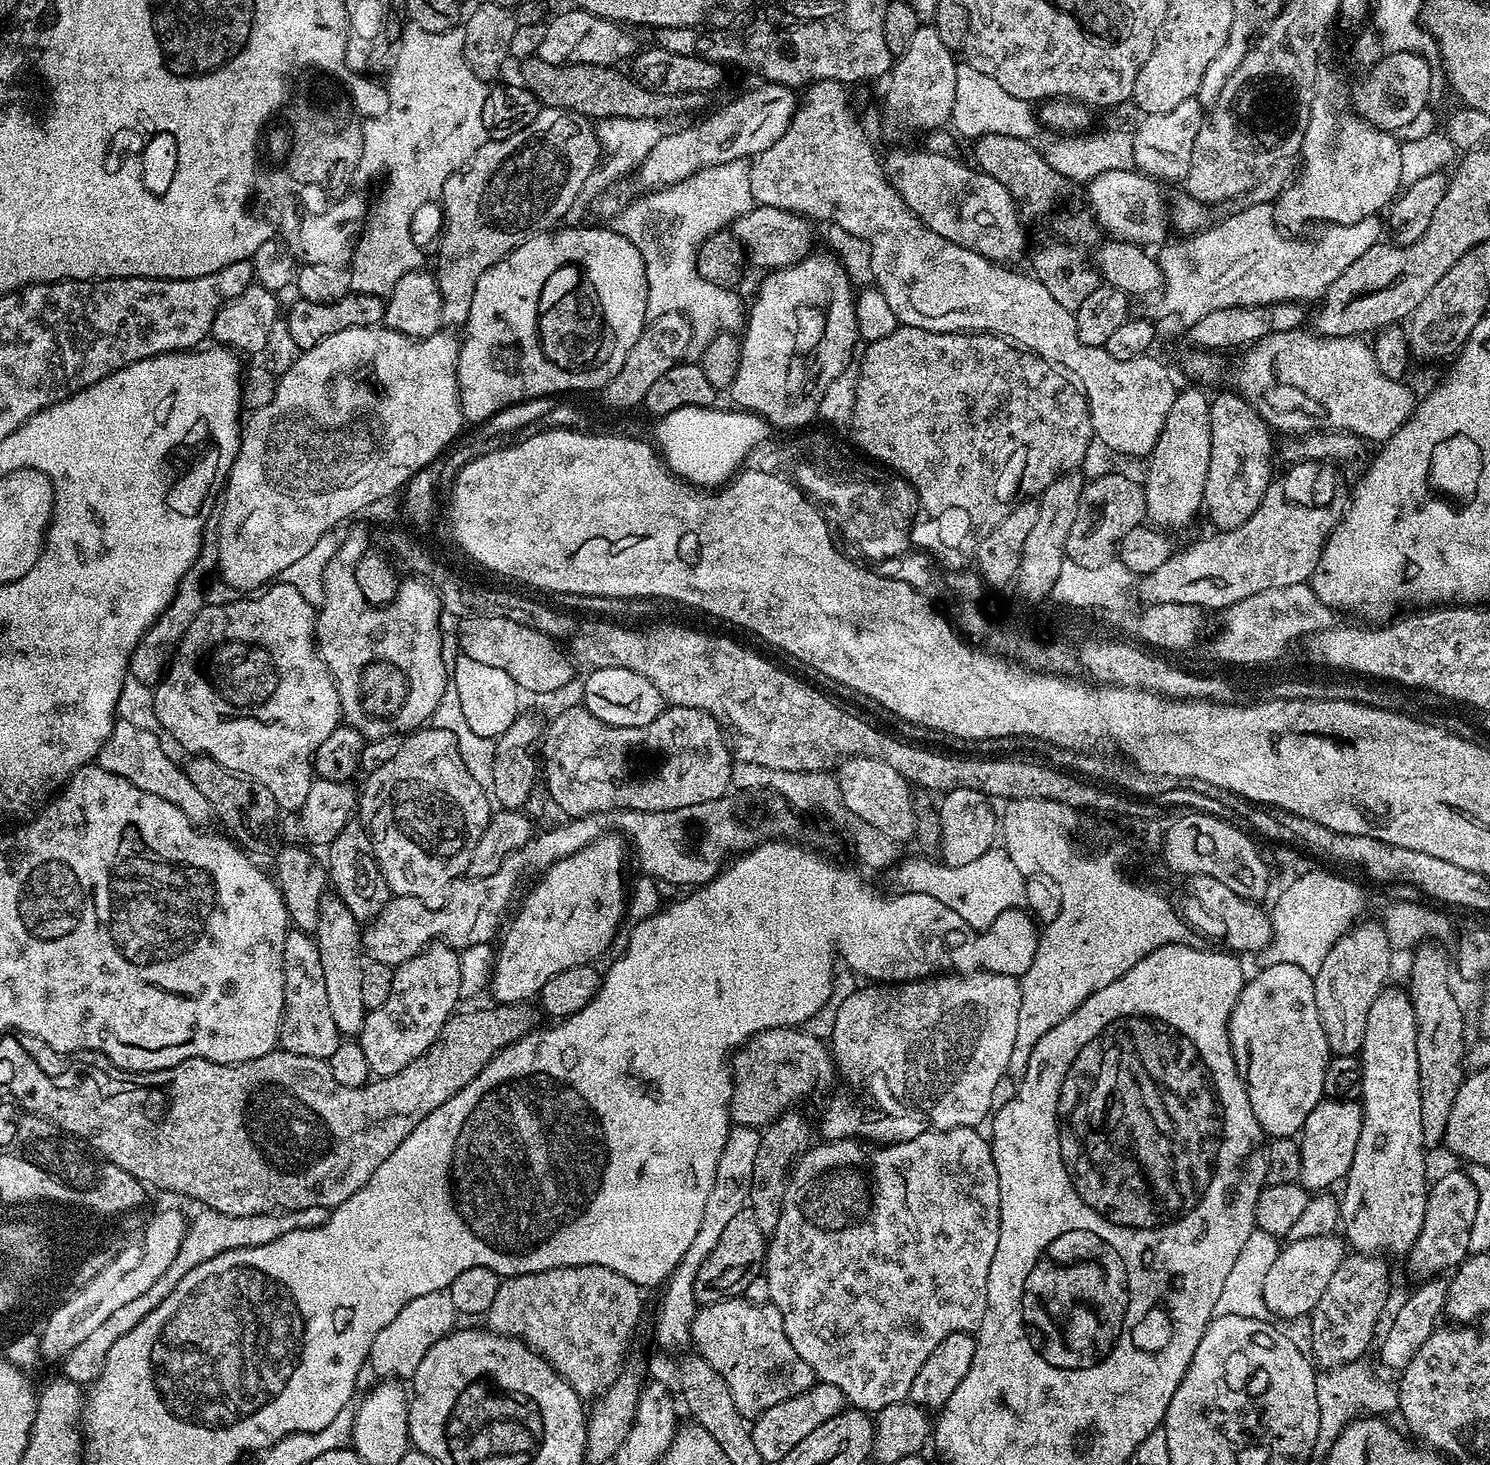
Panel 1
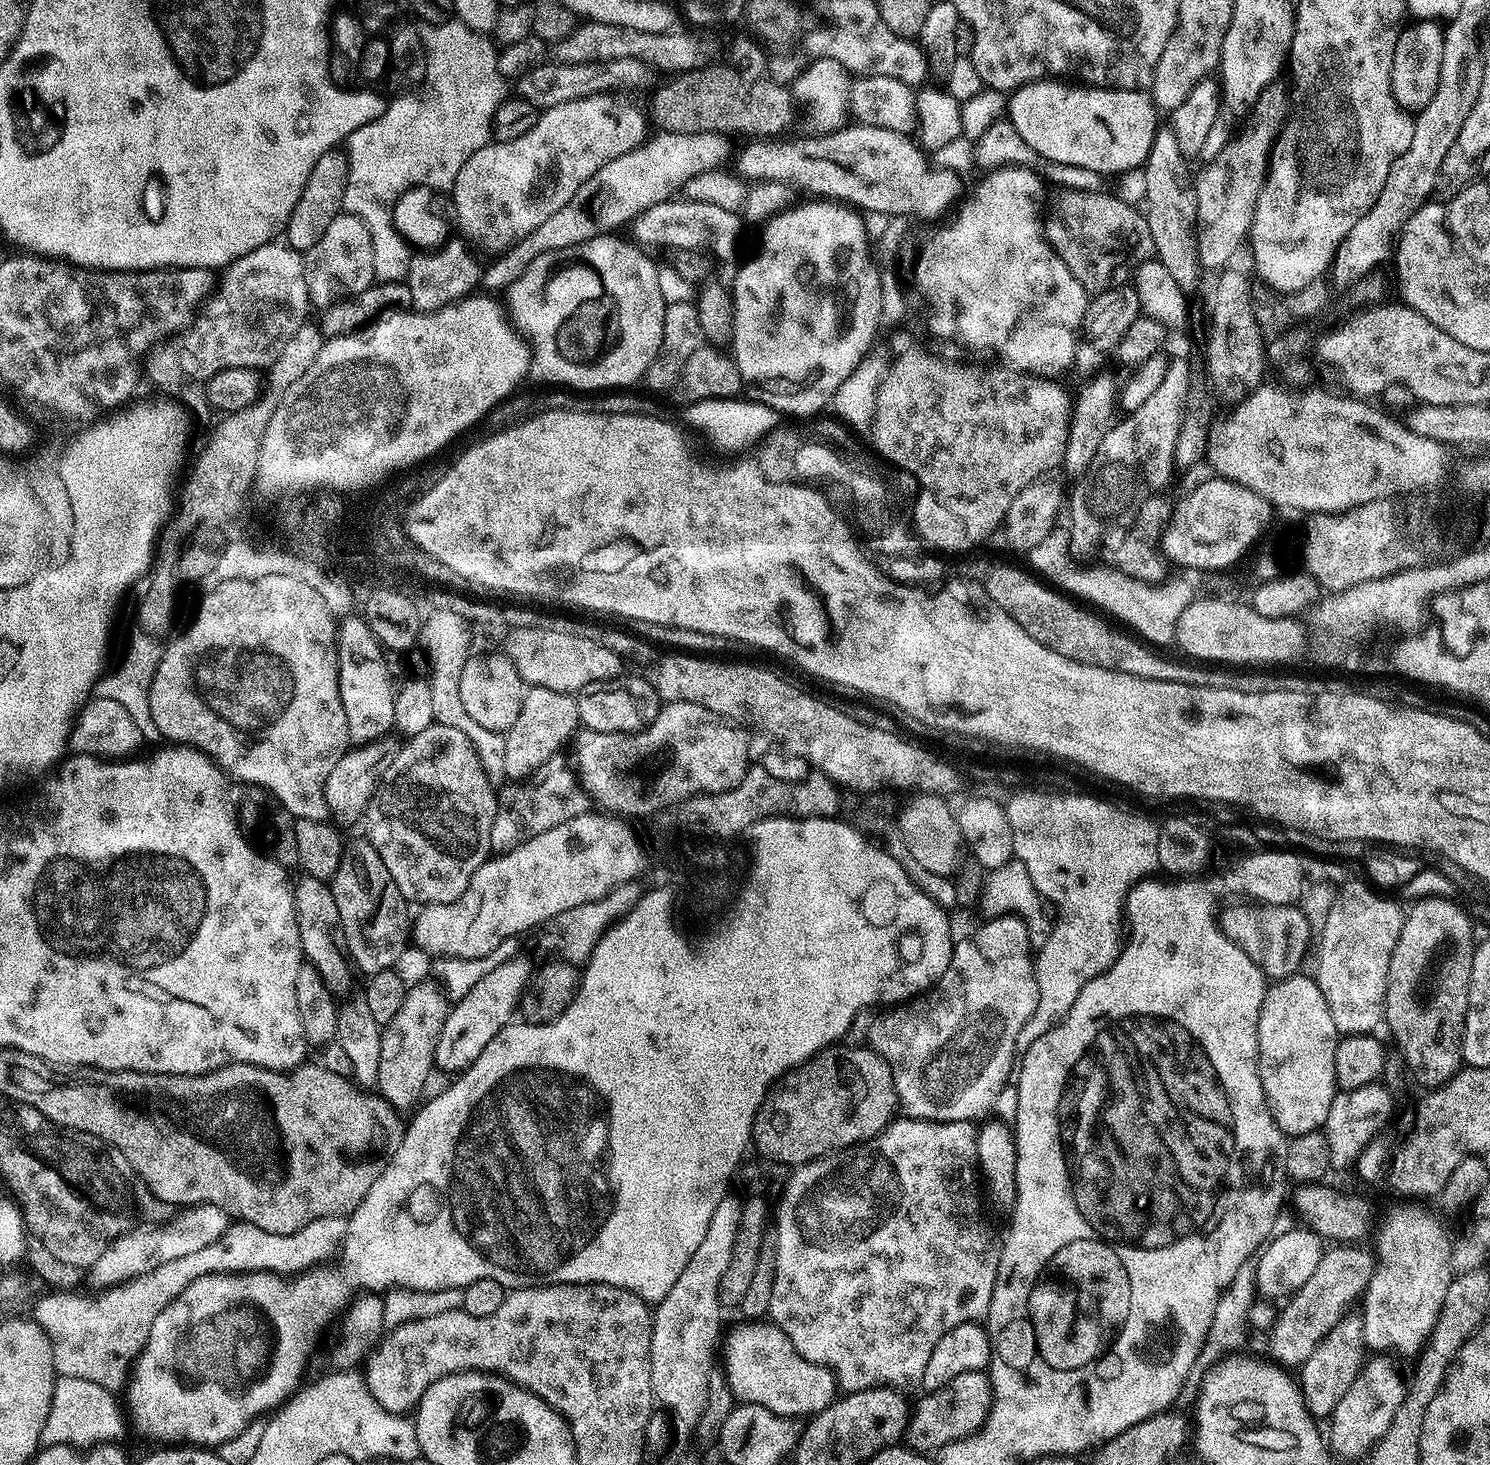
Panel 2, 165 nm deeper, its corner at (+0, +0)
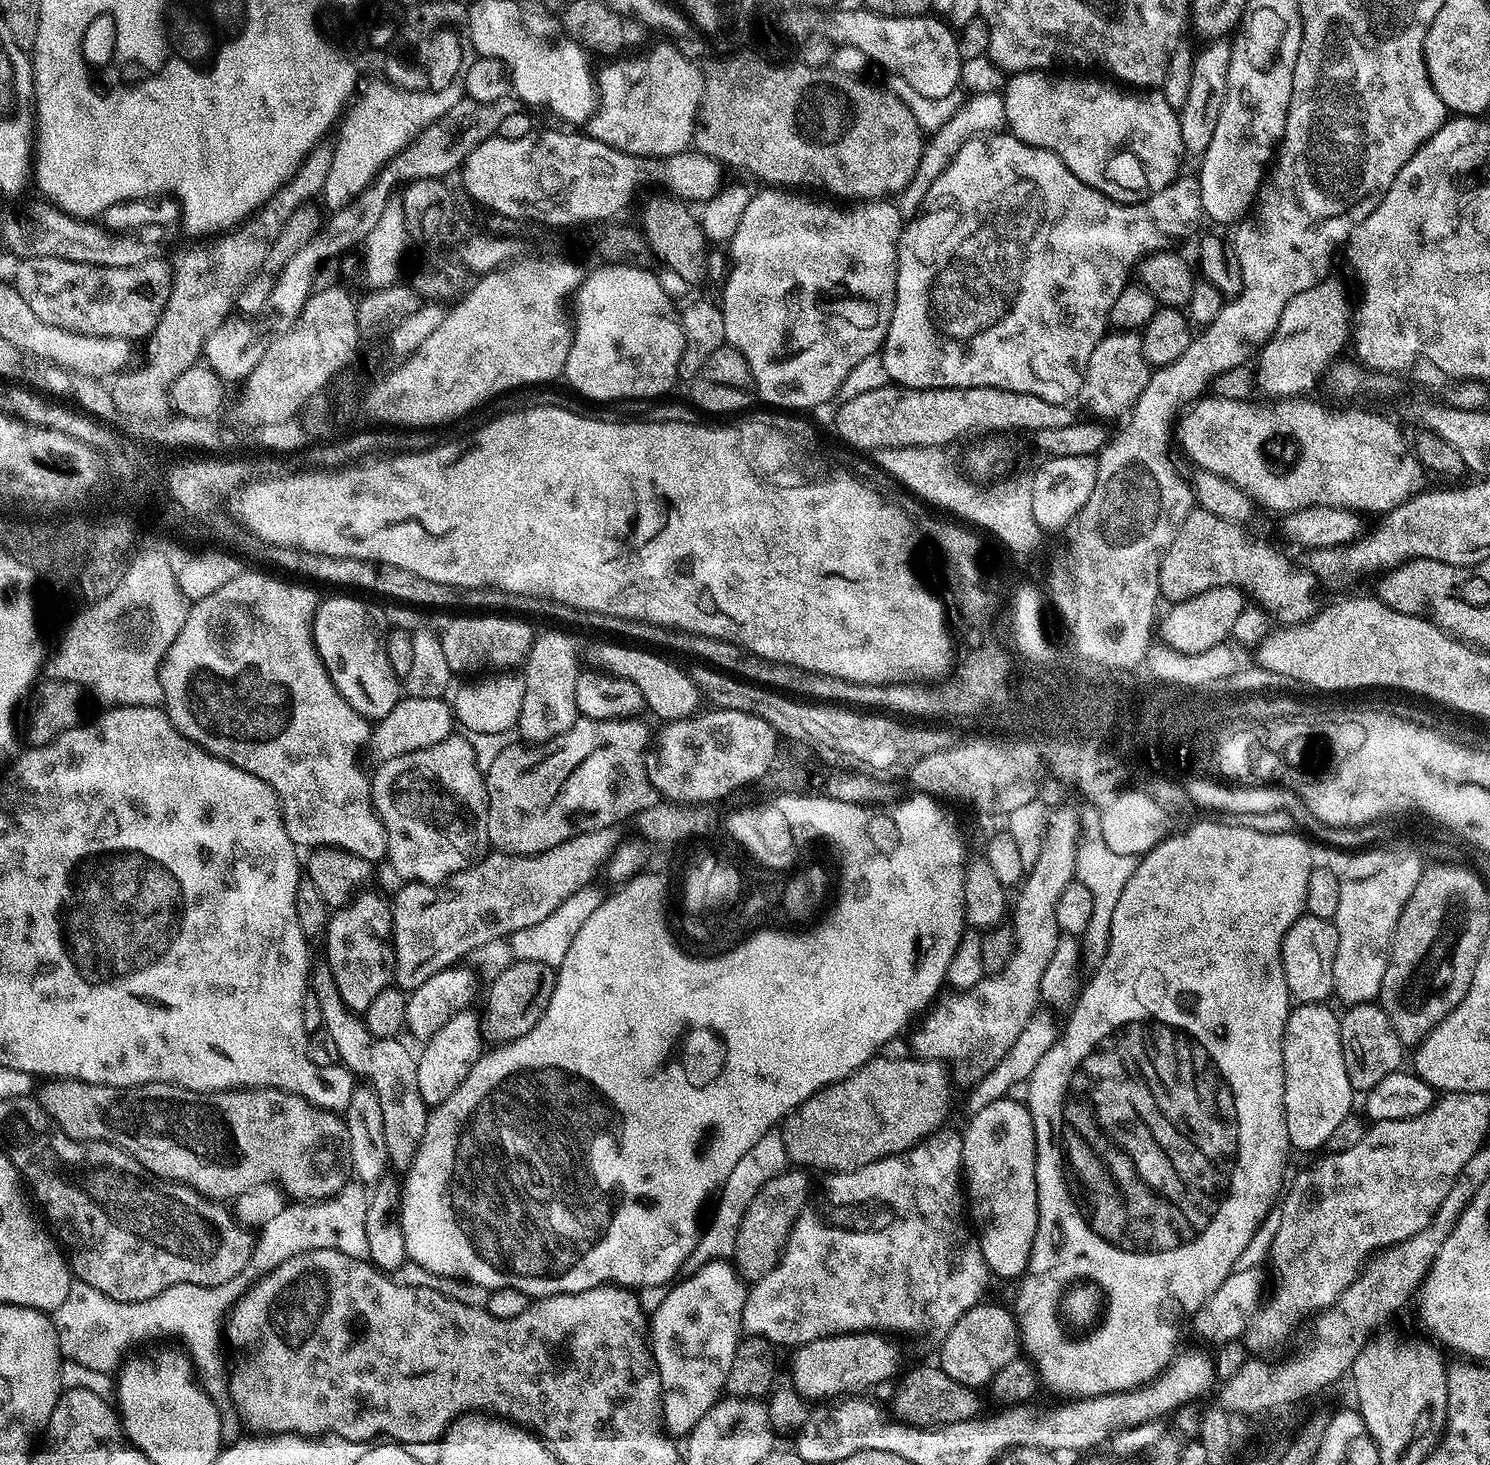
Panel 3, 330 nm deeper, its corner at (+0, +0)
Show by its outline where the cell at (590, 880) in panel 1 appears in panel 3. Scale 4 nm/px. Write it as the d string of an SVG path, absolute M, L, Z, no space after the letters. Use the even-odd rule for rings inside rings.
M472 1010L455 1012L433 1036L427 1037L424 1049L419 1049L416 1065L418 1066L418 1090L422 1094L425 1104L435 1106L446 1102L458 1086L470 1074L474 1062L485 1051L485 1033L482 1031L482 1020Z

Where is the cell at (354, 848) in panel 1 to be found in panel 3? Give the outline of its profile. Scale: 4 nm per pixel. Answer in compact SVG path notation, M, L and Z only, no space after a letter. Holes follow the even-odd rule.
M361 891L341 908L335 909L329 915L328 926L322 933L324 952L328 955L325 956L326 963L334 974L338 992L342 994L342 1000L352 1012L361 1014L368 1009L370 1002L374 1002L374 998L378 998L378 994L382 994L384 988L393 983L396 971L396 951L392 945L392 905L378 893L368 891Z

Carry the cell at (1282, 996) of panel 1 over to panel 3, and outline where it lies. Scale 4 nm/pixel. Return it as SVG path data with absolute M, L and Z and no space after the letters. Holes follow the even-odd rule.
M1297 1003L1289 1011L1288 1021L1284 1027L1284 1117L1288 1143L1300 1152L1312 1152L1315 1148L1323 1149L1328 1143L1330 1133L1342 1123L1342 1118L1353 1115L1352 1099L1354 1093L1350 1078L1346 1074L1346 1058L1342 1058L1340 1041L1340 1016L1328 1009L1327 1003Z

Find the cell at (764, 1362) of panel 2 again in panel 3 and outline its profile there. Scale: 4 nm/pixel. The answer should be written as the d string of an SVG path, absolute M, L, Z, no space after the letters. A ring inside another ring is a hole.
M858 1332L847 1336L827 1336L826 1338L818 1338L814 1342L799 1345L793 1351L796 1353L792 1356L791 1387L795 1389L797 1395L808 1402L813 1402L812 1400L816 1400L814 1402L832 1402L837 1398L855 1397L857 1394L866 1393L864 1391L867 1388L872 1388L875 1384L890 1379L892 1375L895 1377L901 1371L899 1354L896 1353L892 1345L887 1344L884 1340L887 1339L880 1334Z

